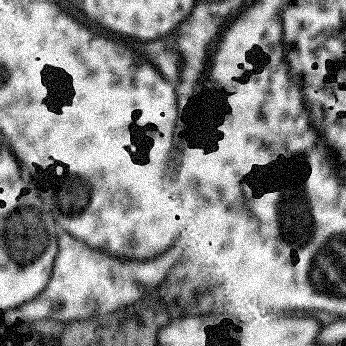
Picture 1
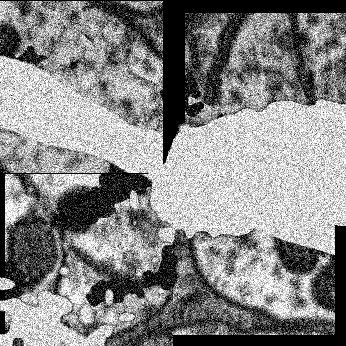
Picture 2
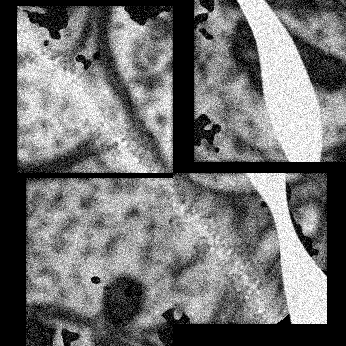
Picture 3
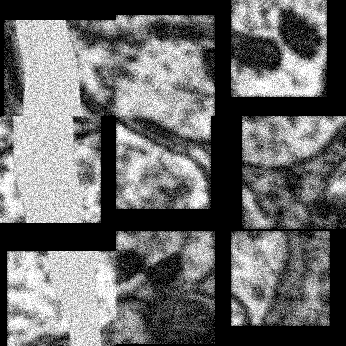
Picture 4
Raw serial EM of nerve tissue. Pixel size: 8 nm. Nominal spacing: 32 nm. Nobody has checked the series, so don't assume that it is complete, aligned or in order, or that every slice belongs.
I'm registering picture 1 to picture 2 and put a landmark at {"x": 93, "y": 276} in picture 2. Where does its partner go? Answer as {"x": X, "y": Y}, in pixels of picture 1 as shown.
{"x": 89, "y": 254}

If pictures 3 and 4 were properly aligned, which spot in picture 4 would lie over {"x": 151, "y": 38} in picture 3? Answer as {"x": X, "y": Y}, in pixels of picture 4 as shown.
{"x": 105, "y": 59}

